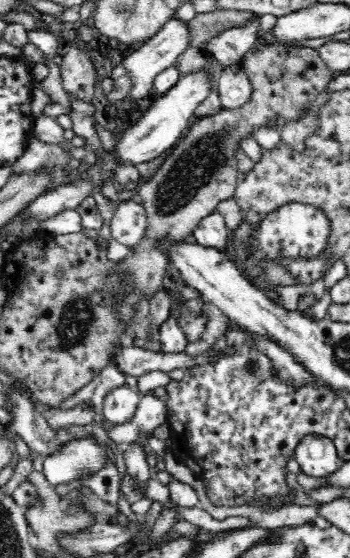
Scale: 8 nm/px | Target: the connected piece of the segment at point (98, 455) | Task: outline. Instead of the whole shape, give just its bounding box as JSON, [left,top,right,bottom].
[43,440,112,486]

